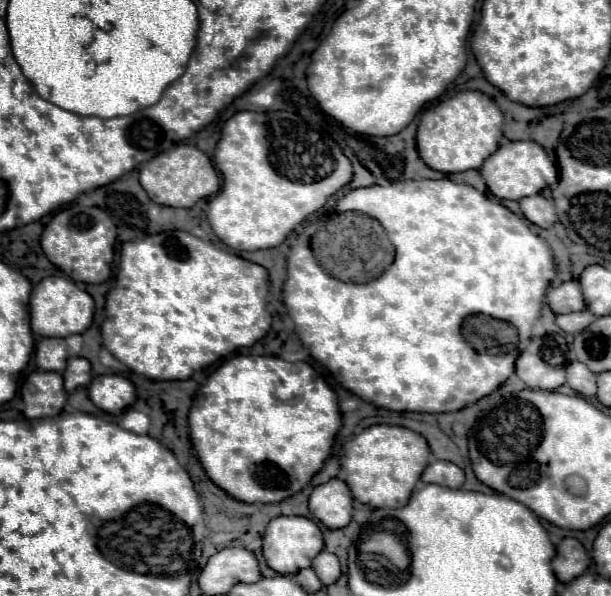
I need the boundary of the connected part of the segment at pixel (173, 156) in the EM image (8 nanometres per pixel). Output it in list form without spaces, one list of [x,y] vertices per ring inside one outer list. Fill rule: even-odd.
[[[179,143],[173,149],[143,163],[139,167],[139,181],[155,203],[169,207],[193,207],[199,199],[219,191],[219,177],[211,159],[189,143]]]

